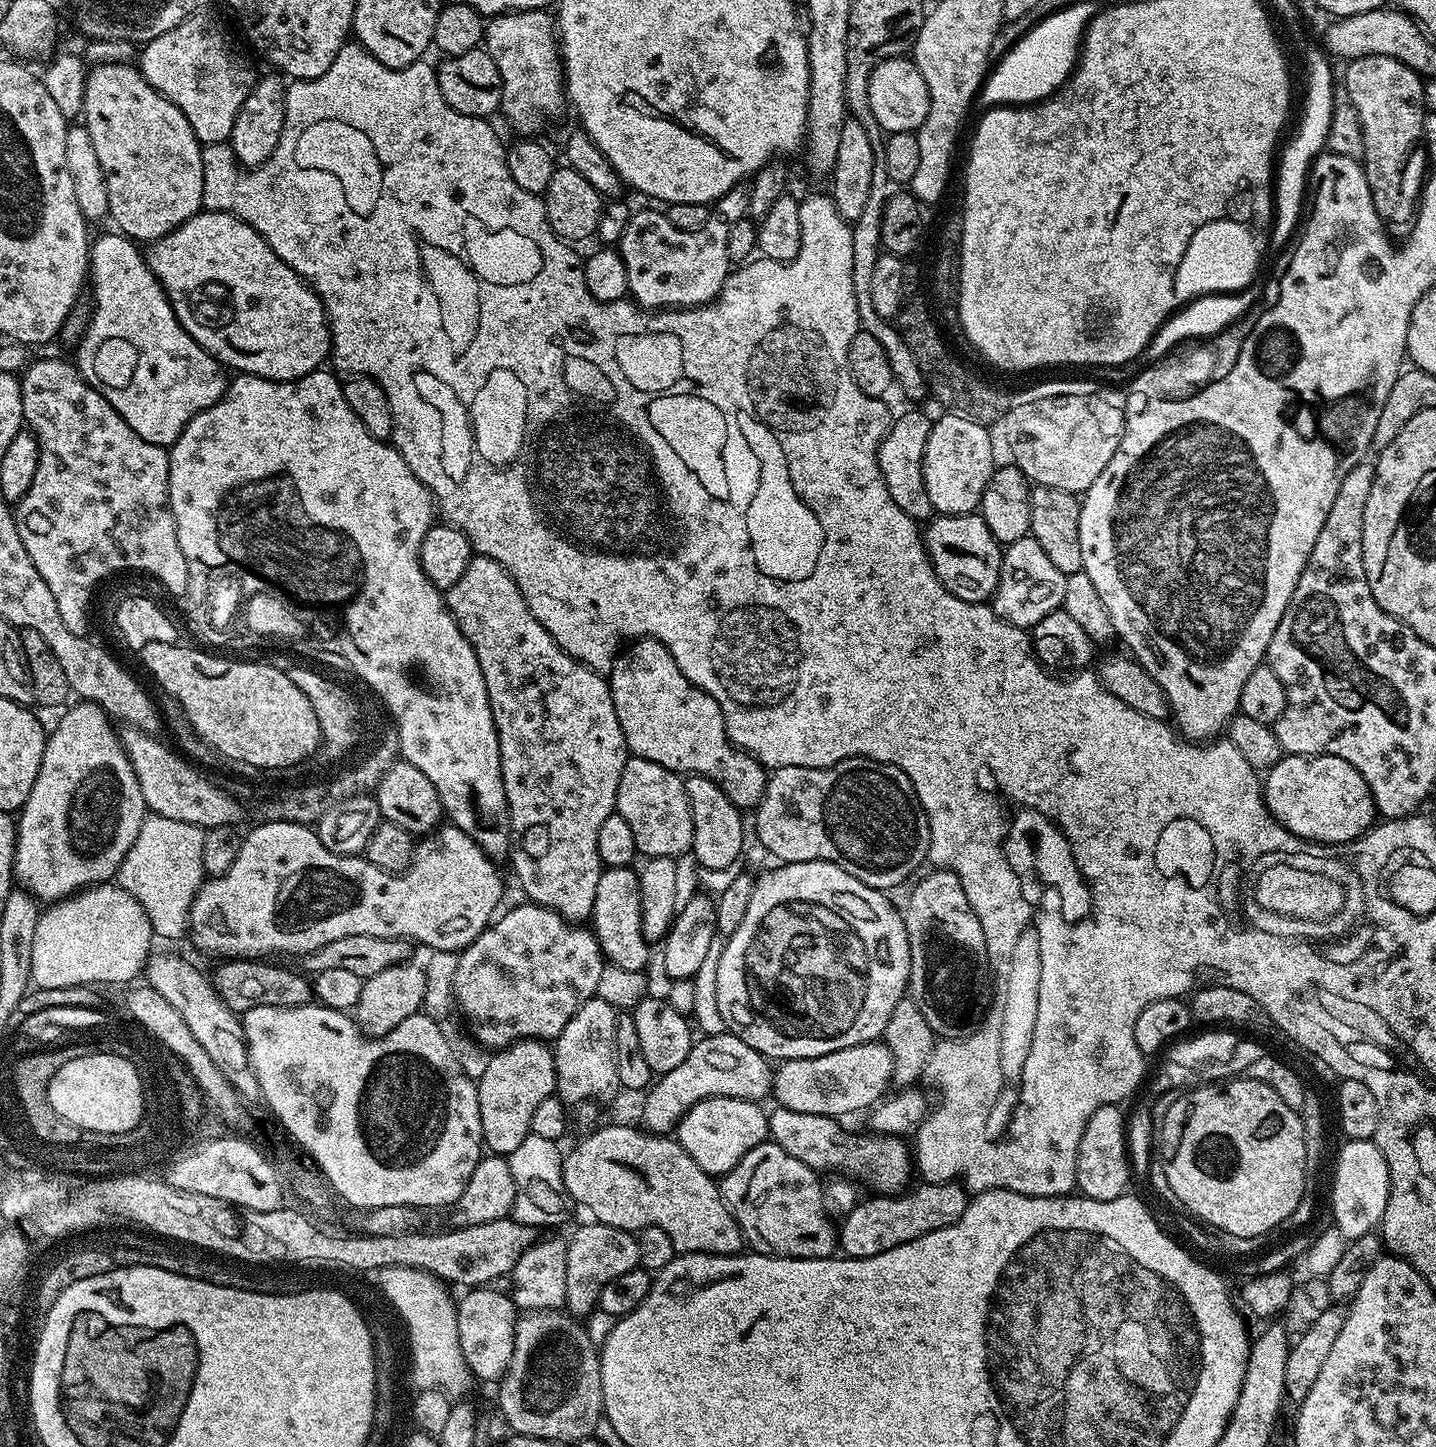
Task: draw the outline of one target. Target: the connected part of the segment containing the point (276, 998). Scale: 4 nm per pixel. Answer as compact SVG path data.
M230 958L219 963L221 965L211 972L210 979L226 1006L238 1014L248 1012L254 1006L296 1008L313 1001L313 985L303 973L268 963L272 962L252 958Z

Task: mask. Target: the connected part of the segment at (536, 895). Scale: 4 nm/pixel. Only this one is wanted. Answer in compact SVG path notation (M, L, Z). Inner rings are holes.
M473 555L462 578L446 590L446 603L456 624L470 642L486 682L486 694L496 723L502 782L512 823L510 861L527 899L555 910L573 922L591 917L594 890L602 871L598 854L598 830L616 812L616 791L629 758L628 743L618 726L614 698L608 680L587 668L554 642L554 638L530 614L516 579L489 556Z

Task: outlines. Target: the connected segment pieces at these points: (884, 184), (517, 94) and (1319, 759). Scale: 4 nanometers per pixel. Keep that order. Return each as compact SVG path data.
M877 168L876 176L870 178L870 194L866 198L866 206L862 214L852 224L852 241L854 242L854 267L851 268L850 274L854 277L854 302L858 306L858 318L860 327L863 331L874 334L878 338L883 350L886 351L886 358L889 359L890 370L893 381L902 389L907 401L923 401L929 395L929 388L923 378L920 368L912 352L910 352L903 334L889 320L882 318L878 310L874 310L874 301L870 298L870 274L874 274L874 262L881 256L880 235L882 234L882 214L884 213L885 202L890 195L890 178L886 174L886 168Z
M531 8L525 12L505 12L502 16L491 17L484 29L483 47L494 58L498 74L502 74L502 102L500 112L520 134L536 134L540 123L547 116L556 116L566 108L566 89L564 87L564 62L560 59L560 46L556 21L551 11Z
M1284 754L1267 770L1262 791L1269 817L1290 834L1314 844L1345 844L1356 840L1373 827L1378 816L1366 778L1337 756Z

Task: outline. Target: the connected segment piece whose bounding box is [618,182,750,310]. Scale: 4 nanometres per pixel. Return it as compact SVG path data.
M744 182L735 184L722 199L716 201L714 211L709 215L706 226L702 226L702 230L693 232L674 231L667 215L660 214L660 217L655 220L648 212L633 211L630 222L626 226L626 234L622 234L618 245L620 256L626 262L631 299L641 308L649 310L697 308L699 304L709 304L715 300L730 271L730 261L726 250L726 238L730 234L730 226L748 216L749 202L749 185Z

